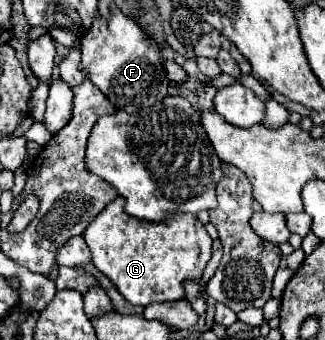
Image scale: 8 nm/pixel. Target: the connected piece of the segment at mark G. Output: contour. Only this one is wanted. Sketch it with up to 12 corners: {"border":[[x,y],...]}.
{"border":[[116,197],[92,263],[132,305],[184,299],[212,239],[196,215],[150,223]]}

